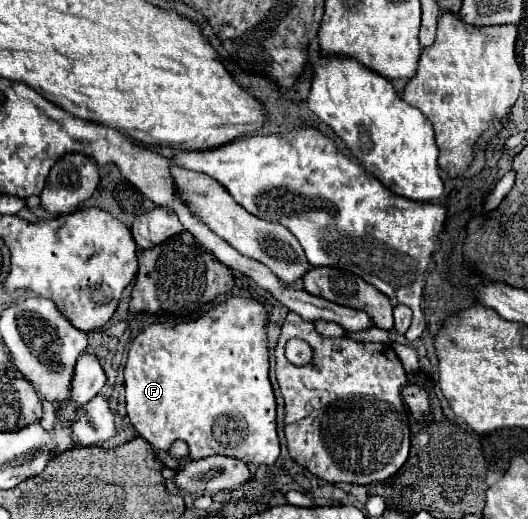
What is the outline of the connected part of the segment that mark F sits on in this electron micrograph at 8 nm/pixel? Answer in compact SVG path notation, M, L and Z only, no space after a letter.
M229 297L195 321L175 327L145 327L131 341L125 367L127 415L135 431L159 451L167 451L175 439L183 439L189 445L191 459L227 455L243 463L273 465L279 457L279 437L275 427L275 395L269 381L265 325L267 313L261 303L245 297Z

